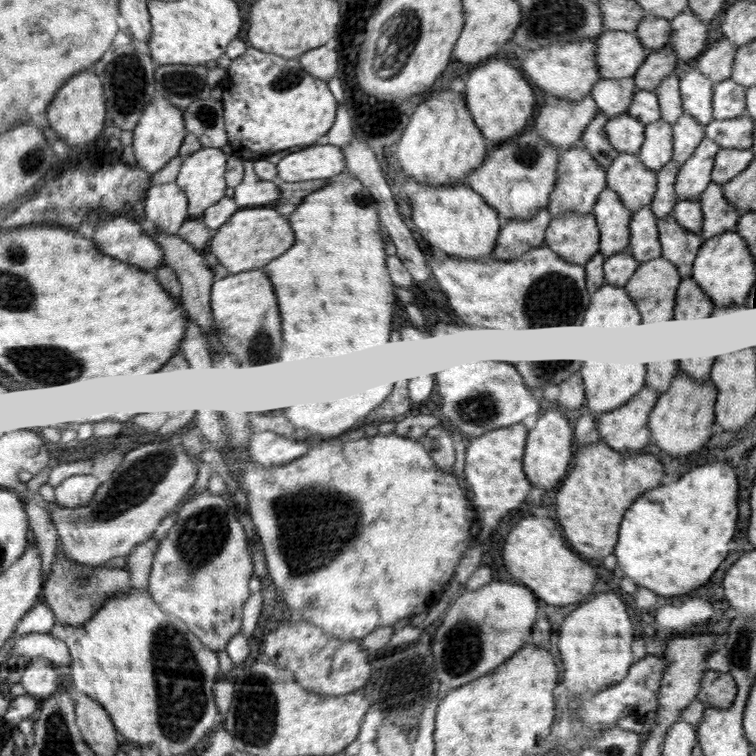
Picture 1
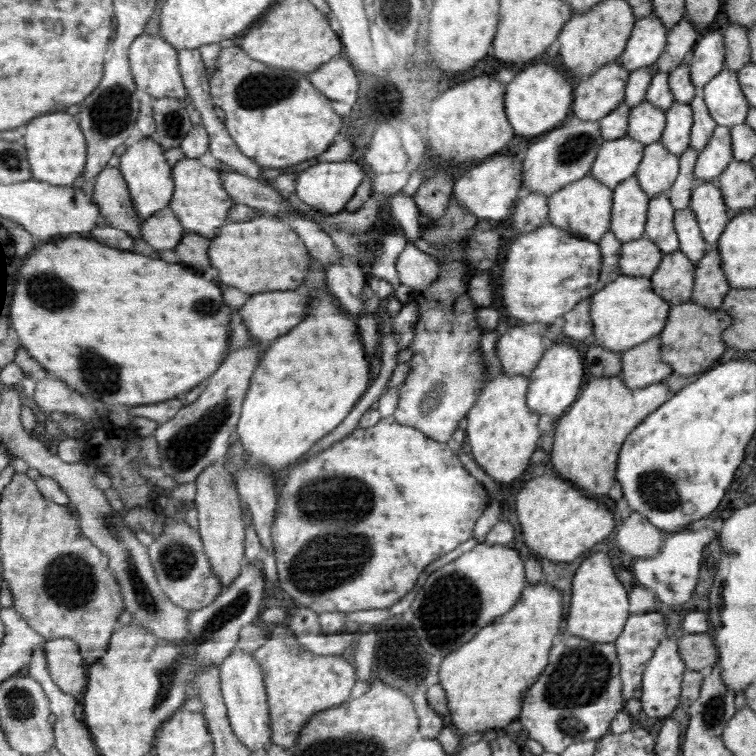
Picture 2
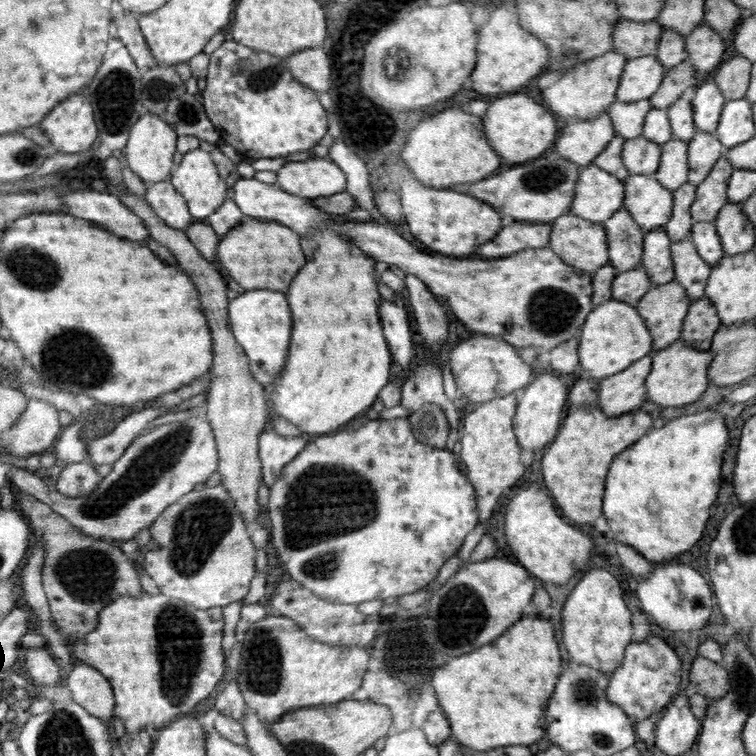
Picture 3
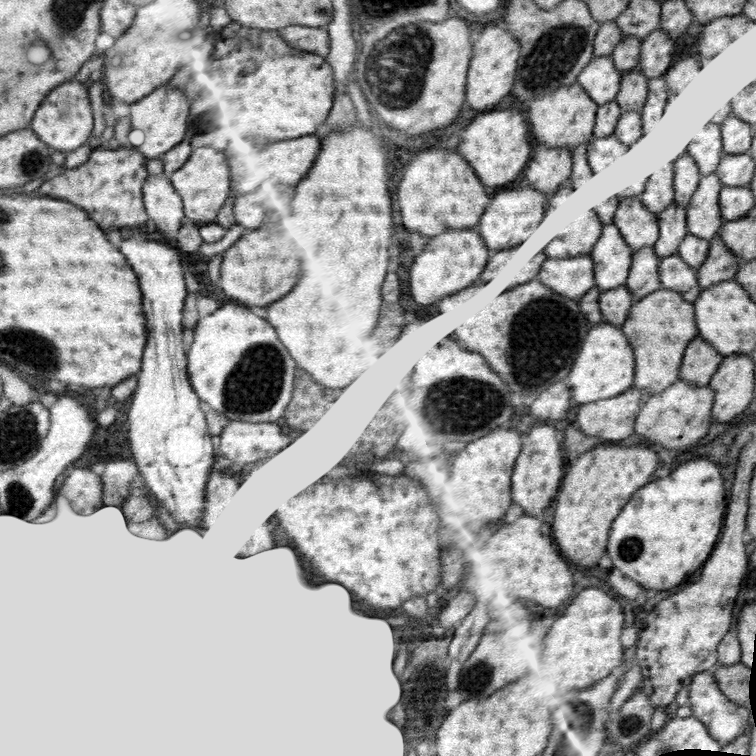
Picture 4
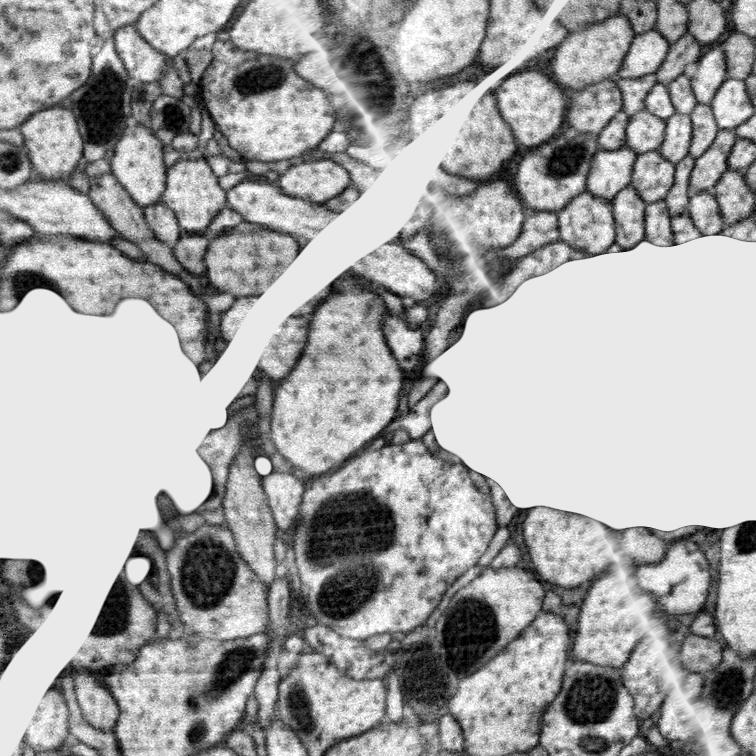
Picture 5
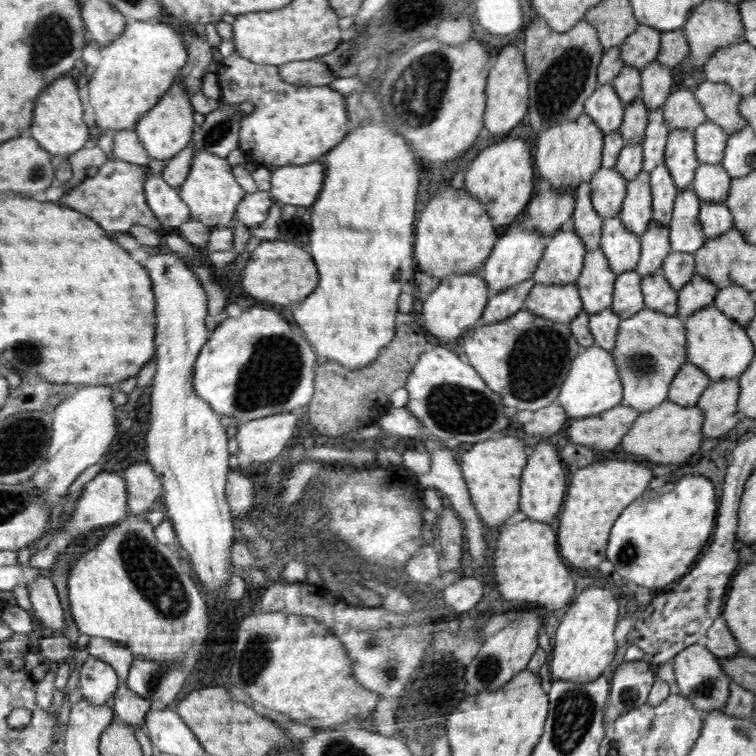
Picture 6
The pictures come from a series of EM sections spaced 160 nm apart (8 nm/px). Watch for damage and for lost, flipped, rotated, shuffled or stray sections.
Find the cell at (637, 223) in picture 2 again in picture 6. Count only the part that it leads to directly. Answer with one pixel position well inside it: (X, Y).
(597, 282)

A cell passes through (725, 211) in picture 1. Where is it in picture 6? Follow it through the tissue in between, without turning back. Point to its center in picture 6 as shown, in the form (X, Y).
(700, 292)

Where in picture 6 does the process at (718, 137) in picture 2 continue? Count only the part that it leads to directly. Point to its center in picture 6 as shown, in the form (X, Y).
(685, 233)

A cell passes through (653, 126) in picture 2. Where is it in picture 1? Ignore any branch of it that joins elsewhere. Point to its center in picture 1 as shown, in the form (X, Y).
(626, 133)

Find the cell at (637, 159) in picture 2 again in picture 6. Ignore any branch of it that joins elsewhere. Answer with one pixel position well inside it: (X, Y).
(563, 260)

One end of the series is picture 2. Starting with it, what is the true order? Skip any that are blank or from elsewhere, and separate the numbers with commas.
2, 5, 3, 1, 4, 6

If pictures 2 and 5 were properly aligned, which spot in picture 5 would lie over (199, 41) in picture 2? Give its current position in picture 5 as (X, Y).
(184, 34)

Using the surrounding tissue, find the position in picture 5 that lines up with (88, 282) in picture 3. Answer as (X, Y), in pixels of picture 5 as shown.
(79, 298)

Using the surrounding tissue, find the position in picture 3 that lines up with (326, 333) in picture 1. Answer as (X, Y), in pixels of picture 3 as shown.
(338, 368)

